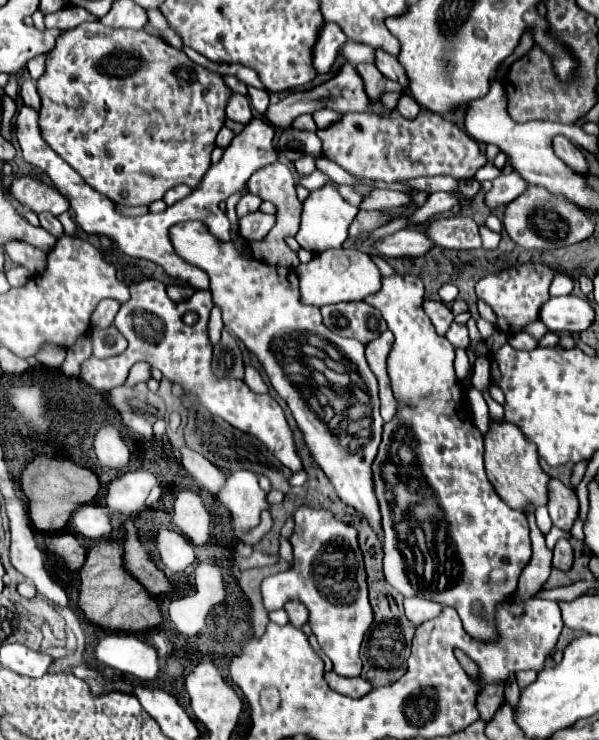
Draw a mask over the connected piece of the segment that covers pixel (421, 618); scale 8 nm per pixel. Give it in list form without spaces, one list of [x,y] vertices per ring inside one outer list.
[[[405,598],[405,614],[413,624],[421,624],[429,618],[439,616],[443,610],[441,604],[431,602],[431,600],[421,600],[421,598]]]

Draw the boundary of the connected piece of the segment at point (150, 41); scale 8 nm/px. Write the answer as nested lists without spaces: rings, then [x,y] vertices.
[[[85,22],[57,38],[37,88],[41,96],[39,126],[45,142],[95,190],[123,206],[151,204],[177,184],[197,188],[209,170],[215,136],[225,123],[225,108],[233,96],[221,74],[191,62],[183,50],[143,30],[107,28],[101,22]]]

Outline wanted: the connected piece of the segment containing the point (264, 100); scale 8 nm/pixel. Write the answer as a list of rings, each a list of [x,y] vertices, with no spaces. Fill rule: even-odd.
[[[247,86],[248,97],[251,99],[252,107],[261,115],[265,114],[268,108],[269,95],[267,91]]]

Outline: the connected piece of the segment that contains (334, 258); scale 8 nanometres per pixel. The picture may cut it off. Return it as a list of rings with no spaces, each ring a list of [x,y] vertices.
[[[339,248],[339,250],[325,250],[315,254],[315,258],[307,264],[299,264],[299,290],[301,302],[311,306],[327,306],[339,304],[349,300],[363,300],[371,292],[381,288],[381,274],[375,266],[373,258],[359,250],[359,248]]]

